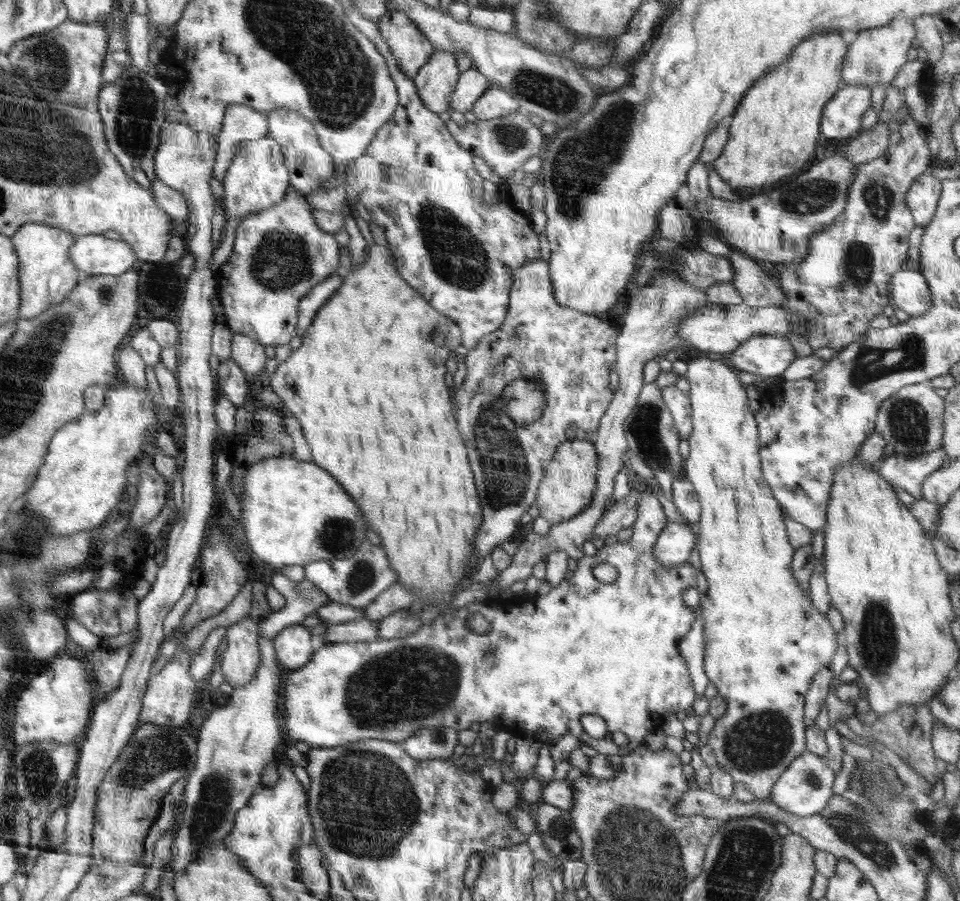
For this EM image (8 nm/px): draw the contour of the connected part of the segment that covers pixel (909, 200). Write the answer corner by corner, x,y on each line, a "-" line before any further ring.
924,171
907,190
906,204
911,210
915,226
925,227
934,216
941,195
941,180

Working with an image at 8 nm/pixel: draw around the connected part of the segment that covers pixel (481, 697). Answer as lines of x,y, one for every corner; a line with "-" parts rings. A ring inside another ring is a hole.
643,486
638,488
640,492
640,503
638,503
638,515
633,524
632,536
626,542
617,541
607,543
604,547
597,550
592,556
584,555
579,559
578,569
574,570
574,576
570,580
565,580
544,595
526,594
524,597
509,599
488,599
485,601
475,601
468,605
444,612
436,617
430,625
422,625
414,634
399,639
376,639
366,642
355,643
330,643
324,644
319,650
313,652
310,662
304,666
294,669
288,673
288,677
283,681
280,718
282,719
283,730
289,743
302,741
312,747
332,748
341,744
353,743
364,739
382,739
392,742
402,743
409,739
418,729
424,727
450,727
468,735
468,727
472,722
494,722
500,720
510,730
512,735
520,738
532,738
542,744
552,743
565,734
570,734
579,738
584,744
591,746
596,752
610,756
618,754
624,756
630,754
633,749
644,744
644,735
653,730
652,720
658,716
674,712
683,716
688,708
693,706
696,696
695,688
692,686
689,670
686,666
684,657
680,654
679,644
682,639
690,632
695,614
692,608
686,606
682,600
682,592
686,588
694,587
702,593
708,588
706,578
689,563
678,564
674,568
664,568
656,562
653,548
656,544
659,532
667,525
666,515
663,507
653,493
644,491
-
596,564
610,564
618,570
618,578
610,584
602,584
592,575
592,570
-
479,614
490,623
488,633
476,634
468,628
468,618
-
588,714
598,715
607,723
607,734
603,739
590,737
580,724
580,718
-
622,732
628,736
628,744
619,746
614,743
612,734

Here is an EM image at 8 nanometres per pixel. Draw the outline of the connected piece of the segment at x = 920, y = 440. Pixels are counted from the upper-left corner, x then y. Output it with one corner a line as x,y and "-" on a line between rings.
929,381
910,384
882,402
875,420
874,432
878,432
878,436
886,440
886,444
892,444
894,453
898,456
922,456
941,449
944,413
944,397
934,391

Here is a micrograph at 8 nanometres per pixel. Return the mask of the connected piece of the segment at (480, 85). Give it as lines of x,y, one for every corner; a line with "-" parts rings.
472,67
461,72
458,83
456,84
456,89
450,98
450,109
465,114
465,112
470,111
473,108
473,104
478,101
489,88
488,79
480,73
478,69

